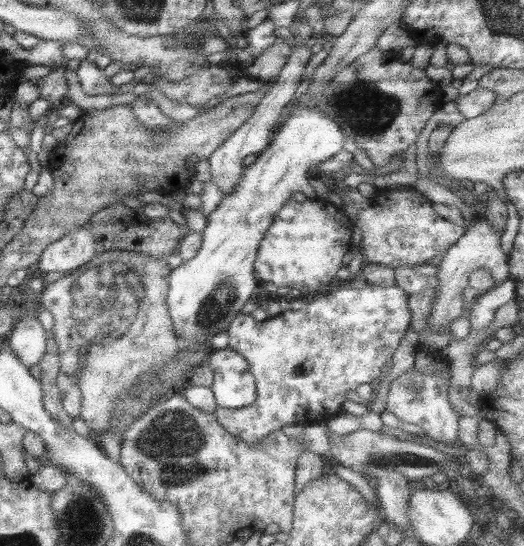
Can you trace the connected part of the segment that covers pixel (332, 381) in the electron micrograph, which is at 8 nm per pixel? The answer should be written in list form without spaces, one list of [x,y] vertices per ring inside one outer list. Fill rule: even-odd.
[[[366,283],[364,288],[344,287],[339,288],[339,290],[333,290],[333,292],[327,292],[327,294],[323,294],[323,296],[317,296],[315,300],[307,302],[300,310],[283,311],[273,319],[266,319],[264,322],[255,322],[250,314],[242,314],[239,311],[233,318],[233,321],[228,323],[226,328],[226,333],[228,334],[228,343],[226,347],[235,350],[237,354],[241,354],[245,362],[247,362],[249,373],[254,379],[254,390],[256,395],[253,402],[249,403],[249,406],[243,409],[229,410],[216,407],[212,412],[213,416],[215,416],[215,420],[217,420],[229,434],[235,436],[235,438],[245,443],[255,444],[270,432],[280,430],[287,425],[297,423],[305,425],[307,423],[326,422],[331,417],[341,414],[341,412],[344,412],[342,406],[343,402],[347,400],[347,391],[353,391],[361,384],[370,384],[375,377],[379,376],[384,364],[386,362],[391,362],[391,354],[393,354],[395,348],[397,348],[407,328],[410,327],[410,313],[406,304],[407,299],[407,292],[396,286],[379,287]]]

